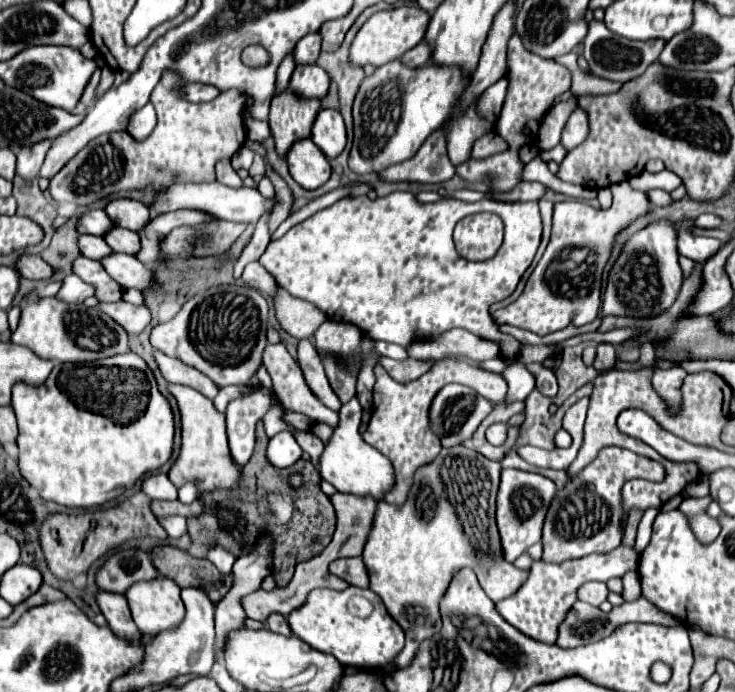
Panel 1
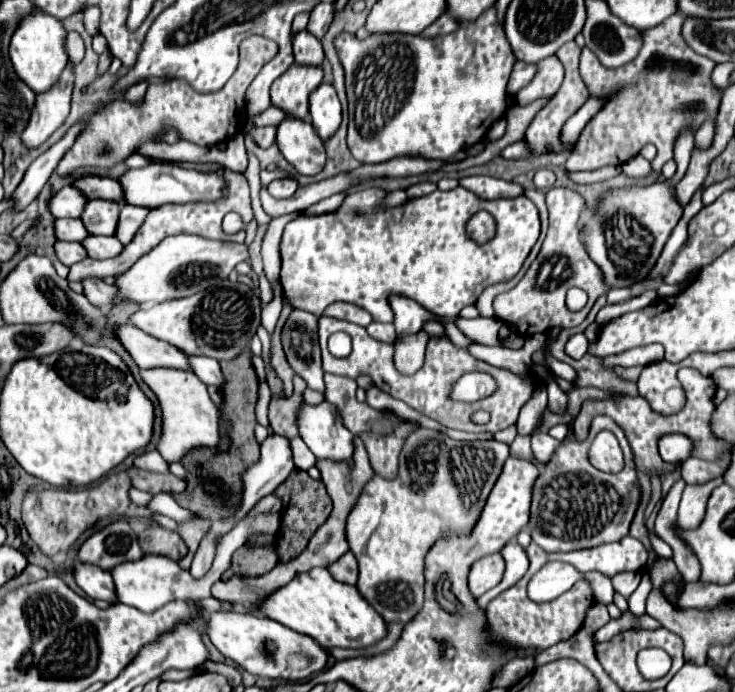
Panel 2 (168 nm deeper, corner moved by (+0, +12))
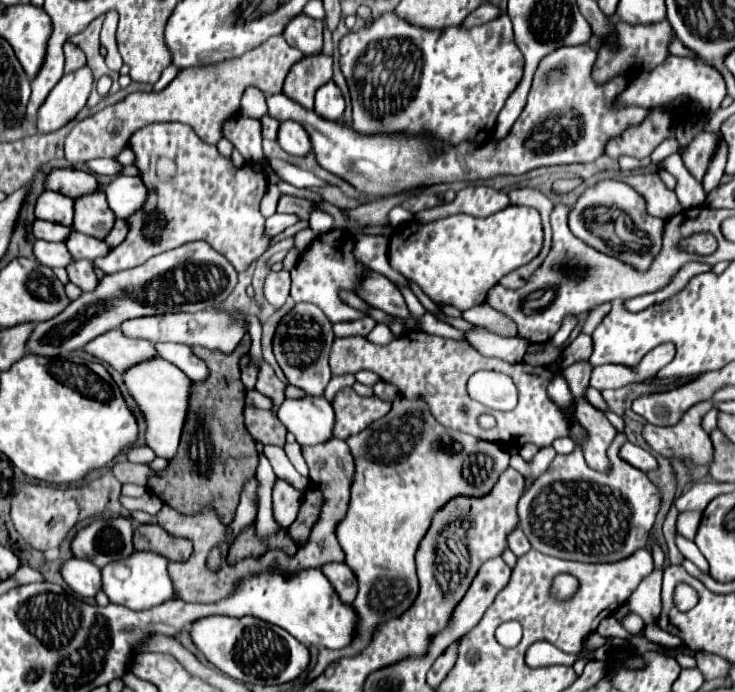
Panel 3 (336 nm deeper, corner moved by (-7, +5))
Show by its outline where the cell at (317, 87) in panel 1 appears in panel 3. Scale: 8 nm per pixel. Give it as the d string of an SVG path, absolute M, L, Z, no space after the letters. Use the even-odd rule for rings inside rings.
M297 15L287 25L287 33L283 33L283 37L305 57L319 55L323 49L323 21L315 21L307 15Z

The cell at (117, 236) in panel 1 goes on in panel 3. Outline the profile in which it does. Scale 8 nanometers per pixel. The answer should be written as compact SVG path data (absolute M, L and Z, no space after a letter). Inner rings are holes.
M103 191L95 195L83 195L83 199L75 199L75 231L97 239L105 239L113 225L115 213L111 211Z

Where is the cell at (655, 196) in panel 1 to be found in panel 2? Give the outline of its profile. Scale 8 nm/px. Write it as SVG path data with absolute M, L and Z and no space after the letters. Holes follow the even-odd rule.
M638 154L638 156L632 156L628 162L624 162L622 172L630 178L642 178L642 176L648 176L652 168L650 168L650 162Z

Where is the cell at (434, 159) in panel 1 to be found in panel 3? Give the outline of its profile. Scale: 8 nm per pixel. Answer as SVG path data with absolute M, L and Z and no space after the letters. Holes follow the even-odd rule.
M275 213L275 215L271 215L271 217L267 219L267 223L265 223L265 227L267 227L267 235L275 237L275 235L279 235L281 231L285 231L287 227L295 225L297 221L299 221L299 217L297 217L297 215L283 215L283 213Z

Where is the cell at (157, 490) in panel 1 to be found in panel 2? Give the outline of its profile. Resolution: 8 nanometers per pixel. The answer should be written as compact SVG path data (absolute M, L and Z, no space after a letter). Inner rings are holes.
M146 450L134 458L134 466L150 472L168 472L166 460L158 454L158 450Z

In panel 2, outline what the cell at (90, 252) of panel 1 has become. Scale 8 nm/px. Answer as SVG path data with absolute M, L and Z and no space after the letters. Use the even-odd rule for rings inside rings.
M56 218L54 228L56 228L56 240L82 242L88 236L80 218Z

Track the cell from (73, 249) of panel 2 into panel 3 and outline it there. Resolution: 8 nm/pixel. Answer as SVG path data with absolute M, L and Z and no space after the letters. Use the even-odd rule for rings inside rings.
M37 241L35 243L35 257L39 263L43 263L51 269L67 267L75 261L71 257L69 249L65 247L65 243L49 243L49 241Z

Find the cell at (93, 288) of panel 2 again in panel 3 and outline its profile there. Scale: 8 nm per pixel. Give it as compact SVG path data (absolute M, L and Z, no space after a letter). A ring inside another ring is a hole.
M87 259L71 263L71 267L67 267L67 273L69 273L71 283L81 287L81 291L95 291L97 283L99 283L99 279L93 271L93 263Z

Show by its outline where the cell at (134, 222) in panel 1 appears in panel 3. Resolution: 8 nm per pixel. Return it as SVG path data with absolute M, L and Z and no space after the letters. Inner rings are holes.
M67 167L67 169L51 171L51 175L47 177L47 189L77 199L77 197L89 195L89 193L101 191L101 185L93 173L85 173L85 171Z

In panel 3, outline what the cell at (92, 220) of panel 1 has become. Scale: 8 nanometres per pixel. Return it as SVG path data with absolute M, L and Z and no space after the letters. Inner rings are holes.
M45 191L35 205L35 215L37 219L43 221L53 221L53 223L61 223L71 227L73 223L73 207L75 207L75 199L59 195L55 191Z

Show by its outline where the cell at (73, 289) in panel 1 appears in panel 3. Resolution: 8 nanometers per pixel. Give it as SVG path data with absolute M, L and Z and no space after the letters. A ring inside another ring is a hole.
M181 123L147 125L131 137L129 147L135 151L135 165L141 169L151 195L143 207L143 215L127 219L131 223L127 239L111 249L111 255L93 261L97 269L111 275L197 239L207 241L225 255L239 273L267 251L273 237L265 233L265 217L259 211L259 201L267 191L263 173L255 173L247 165L235 169L231 159L225 159L215 145L203 143L191 127ZM151 221L167 221L155 239L147 237Z

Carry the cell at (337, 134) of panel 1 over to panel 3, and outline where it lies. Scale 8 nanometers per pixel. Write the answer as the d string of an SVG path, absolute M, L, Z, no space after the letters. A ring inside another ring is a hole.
M333 81L325 83L315 95L315 113L323 119L339 121L343 111L345 111L345 99L343 99L339 87Z

